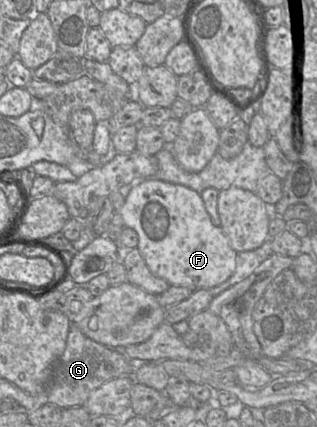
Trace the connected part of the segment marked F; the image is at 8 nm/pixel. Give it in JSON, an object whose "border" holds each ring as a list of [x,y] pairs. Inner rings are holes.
{"border":[[[157,178],[140,180],[128,188],[125,202],[118,212],[118,222],[137,233],[137,249],[149,270],[169,286],[186,287],[192,291],[210,290],[229,279],[235,271],[237,252],[230,246],[221,227],[212,223],[200,193],[189,187]]]}

